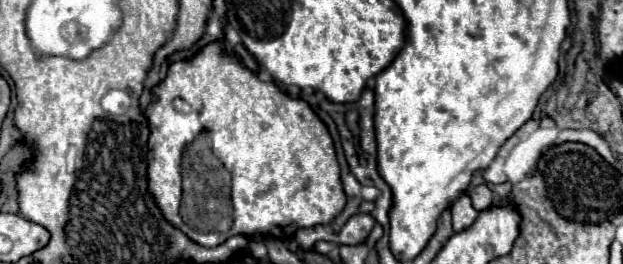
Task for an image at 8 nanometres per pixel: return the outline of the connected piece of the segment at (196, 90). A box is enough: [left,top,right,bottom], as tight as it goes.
[144,41,346,247]

